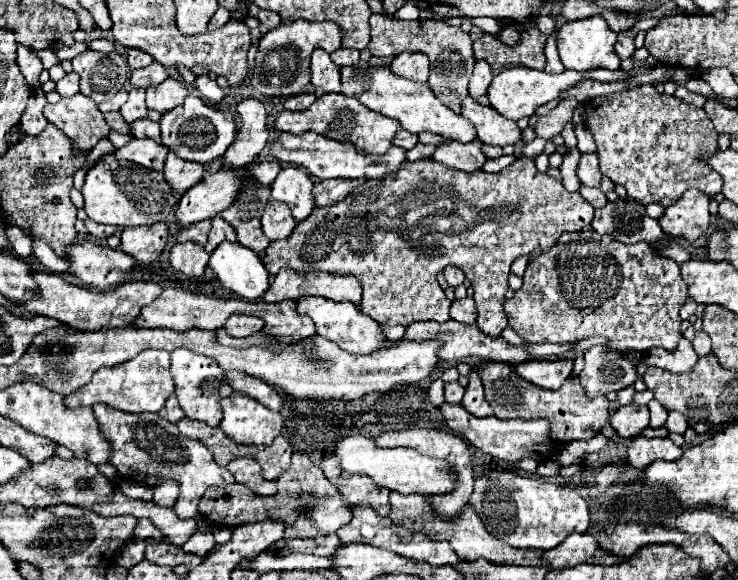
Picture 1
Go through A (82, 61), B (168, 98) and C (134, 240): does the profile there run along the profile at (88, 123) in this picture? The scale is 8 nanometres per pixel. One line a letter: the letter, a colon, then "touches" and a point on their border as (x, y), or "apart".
A: touches (88, 96)
B: apart
C: apart

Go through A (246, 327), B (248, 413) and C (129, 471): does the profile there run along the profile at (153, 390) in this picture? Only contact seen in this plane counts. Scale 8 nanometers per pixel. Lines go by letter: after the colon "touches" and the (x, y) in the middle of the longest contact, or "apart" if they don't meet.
A: apart
B: apart
C: touches (121, 410)

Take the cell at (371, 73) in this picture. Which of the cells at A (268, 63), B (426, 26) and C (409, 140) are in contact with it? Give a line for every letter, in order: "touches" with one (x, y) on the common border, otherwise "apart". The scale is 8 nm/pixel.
A: apart
B: touches (441, 100)
C: touches (410, 131)

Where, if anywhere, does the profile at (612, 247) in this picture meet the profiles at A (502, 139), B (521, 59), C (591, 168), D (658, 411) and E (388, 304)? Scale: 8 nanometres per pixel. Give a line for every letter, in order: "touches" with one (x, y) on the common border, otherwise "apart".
A: apart
B: apart
C: apart
D: apart
E: touches (559, 238)

